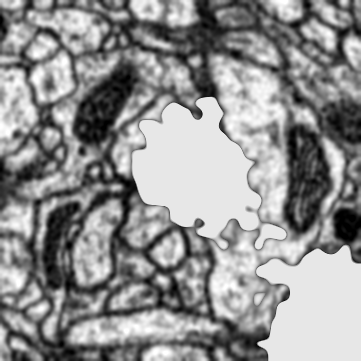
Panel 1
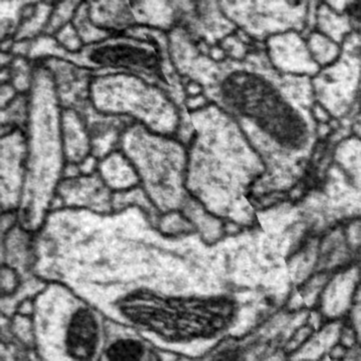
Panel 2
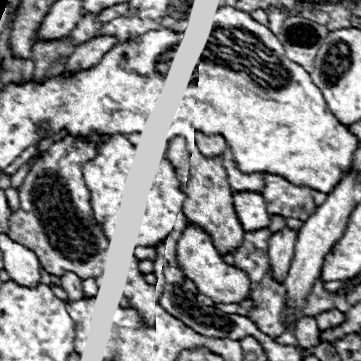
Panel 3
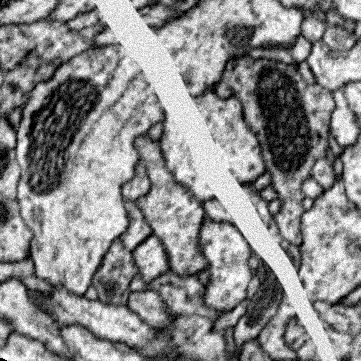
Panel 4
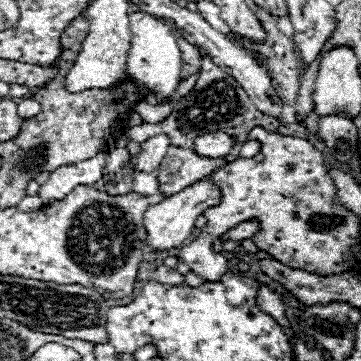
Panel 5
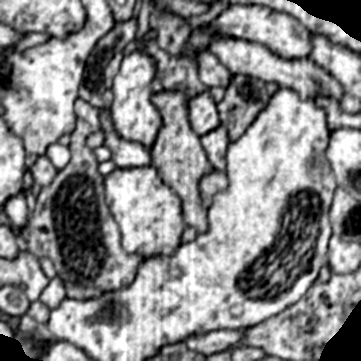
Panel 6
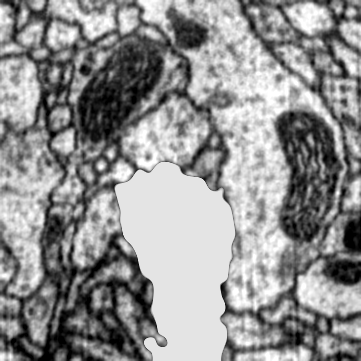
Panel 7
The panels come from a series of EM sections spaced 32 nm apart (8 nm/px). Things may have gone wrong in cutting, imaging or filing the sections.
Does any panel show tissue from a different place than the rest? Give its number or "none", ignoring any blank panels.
5

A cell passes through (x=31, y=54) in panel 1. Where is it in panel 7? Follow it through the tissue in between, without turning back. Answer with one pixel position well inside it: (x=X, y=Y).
(x=61, y=36)

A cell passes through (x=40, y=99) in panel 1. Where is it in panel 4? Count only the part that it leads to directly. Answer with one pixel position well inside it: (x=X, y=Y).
(x=342, y=125)

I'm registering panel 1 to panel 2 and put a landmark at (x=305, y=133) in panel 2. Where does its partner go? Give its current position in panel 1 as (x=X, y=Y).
(x=131, y=55)

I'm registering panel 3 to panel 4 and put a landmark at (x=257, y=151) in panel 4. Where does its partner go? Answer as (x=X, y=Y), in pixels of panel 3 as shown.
(x=101, y=219)

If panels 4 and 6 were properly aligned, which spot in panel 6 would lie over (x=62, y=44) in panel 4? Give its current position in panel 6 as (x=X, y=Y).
(x=269, y=335)

